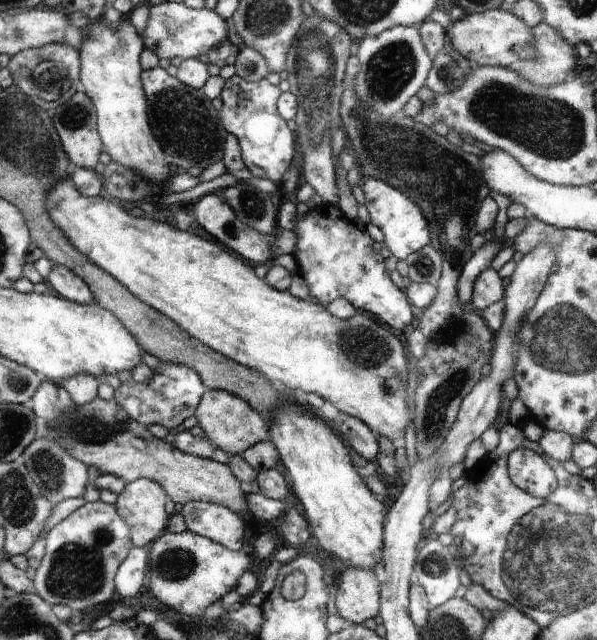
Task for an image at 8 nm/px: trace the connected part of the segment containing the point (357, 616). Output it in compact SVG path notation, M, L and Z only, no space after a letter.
M343 566L345 573L336 579L336 609L346 621L362 624L370 617L376 618L381 608L382 592L378 577L372 568Z

